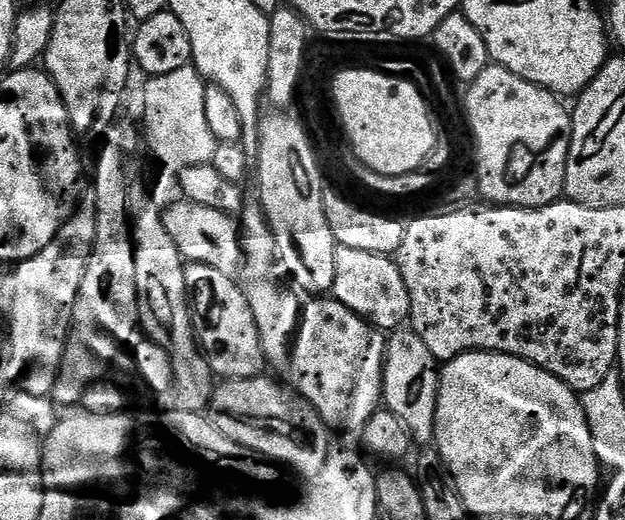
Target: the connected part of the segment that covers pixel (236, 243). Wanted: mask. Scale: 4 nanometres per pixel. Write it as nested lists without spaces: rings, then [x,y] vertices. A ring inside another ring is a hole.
[[[183,199],[165,210],[162,218],[164,227],[168,227],[168,235],[172,235],[176,247],[180,247],[180,255],[187,262],[204,263],[231,275],[243,268],[242,234],[239,222],[231,214]]]

